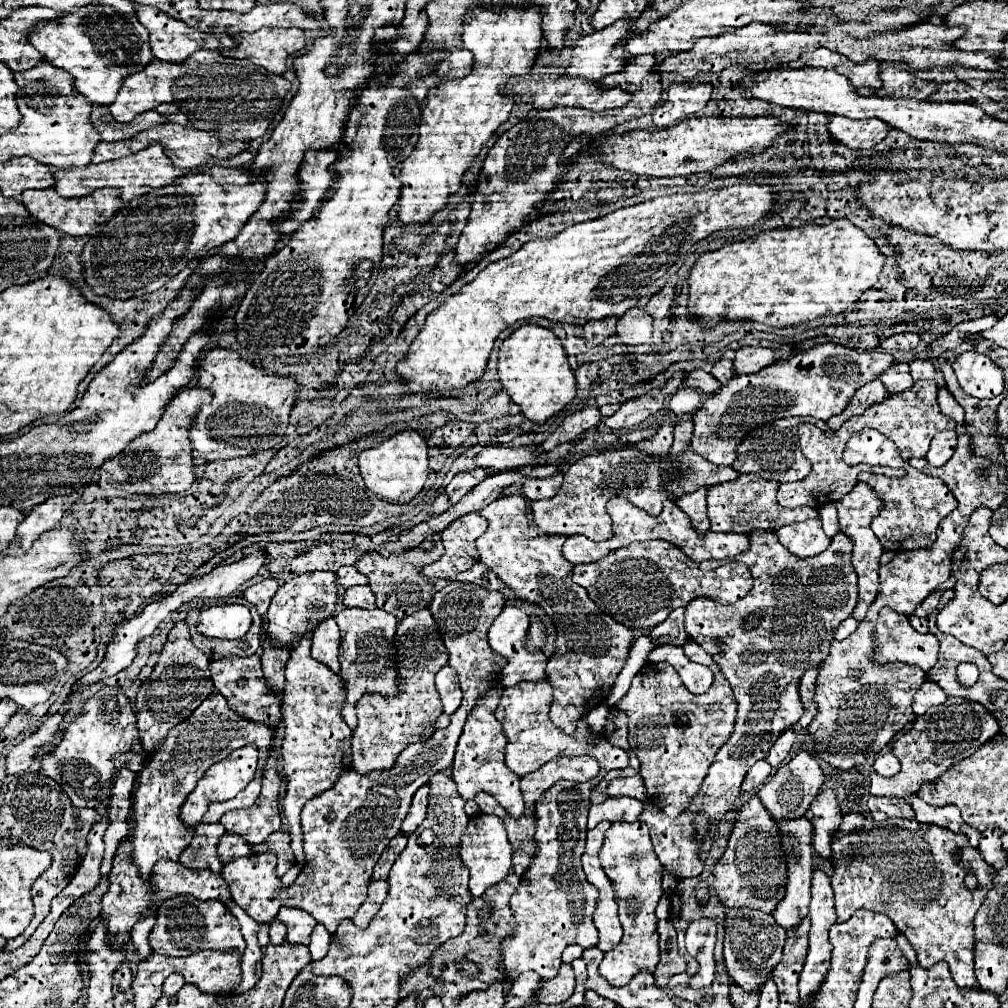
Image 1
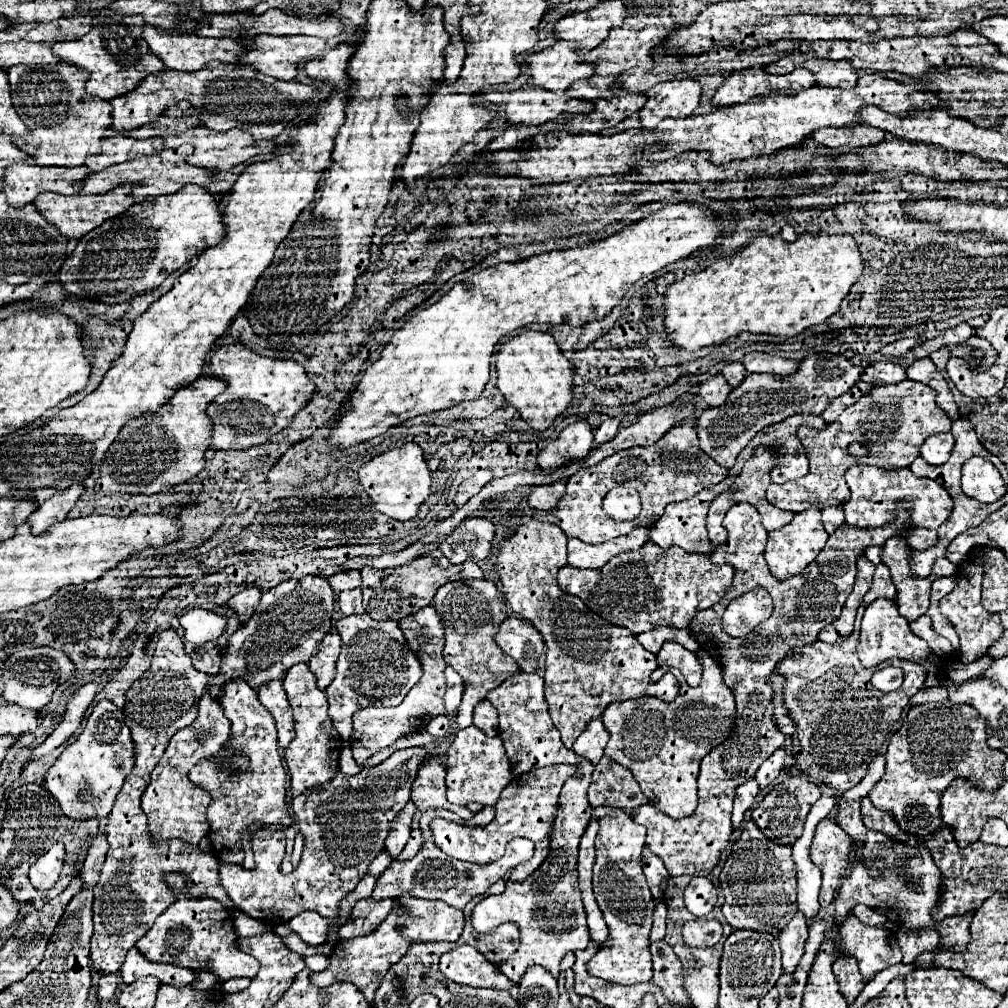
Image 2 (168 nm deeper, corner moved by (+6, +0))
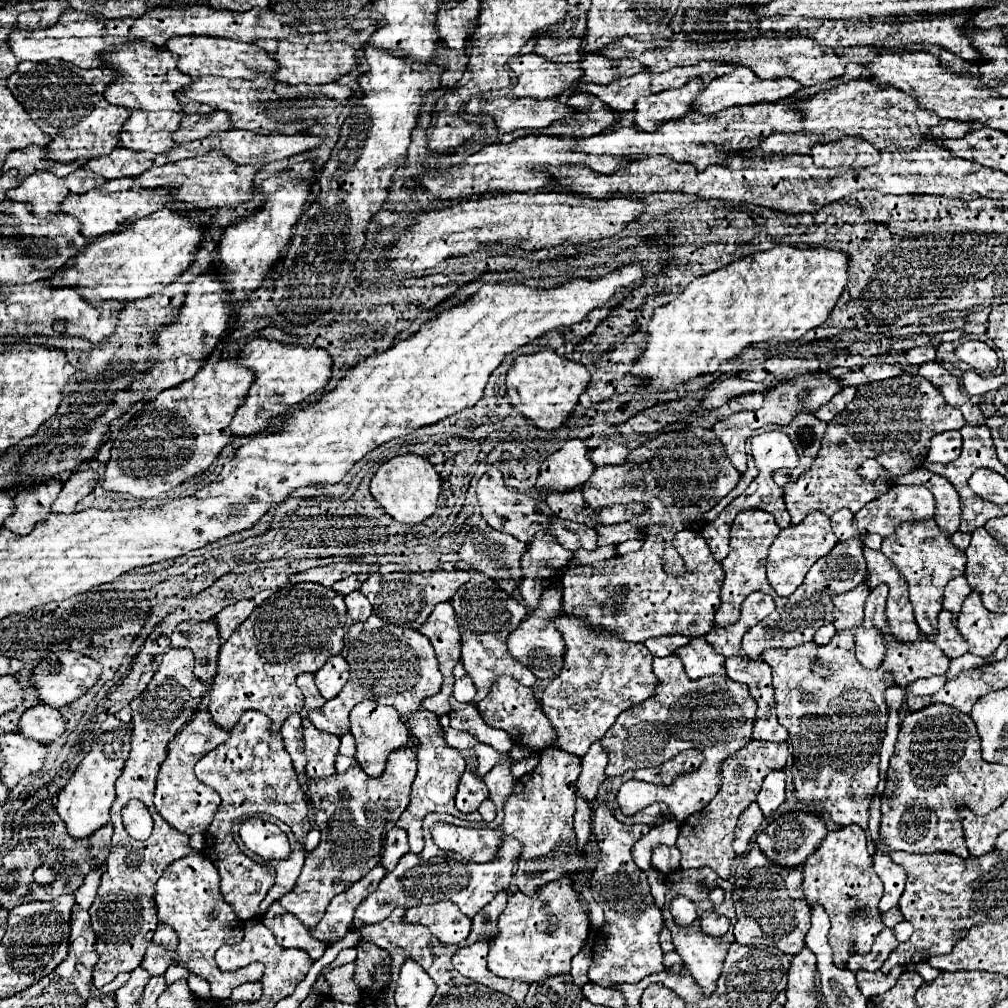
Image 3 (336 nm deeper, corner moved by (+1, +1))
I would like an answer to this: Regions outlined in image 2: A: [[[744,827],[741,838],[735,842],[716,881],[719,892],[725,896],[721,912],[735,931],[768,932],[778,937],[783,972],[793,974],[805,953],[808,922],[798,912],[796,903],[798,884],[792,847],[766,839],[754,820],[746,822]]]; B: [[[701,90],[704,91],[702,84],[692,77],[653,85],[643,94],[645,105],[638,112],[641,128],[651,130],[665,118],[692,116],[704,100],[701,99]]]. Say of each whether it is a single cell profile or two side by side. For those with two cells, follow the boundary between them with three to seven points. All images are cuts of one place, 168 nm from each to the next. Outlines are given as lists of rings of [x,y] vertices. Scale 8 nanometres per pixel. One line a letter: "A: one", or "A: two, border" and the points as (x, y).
A: two, border (797, 911), (786, 924), (778, 936)
B: one

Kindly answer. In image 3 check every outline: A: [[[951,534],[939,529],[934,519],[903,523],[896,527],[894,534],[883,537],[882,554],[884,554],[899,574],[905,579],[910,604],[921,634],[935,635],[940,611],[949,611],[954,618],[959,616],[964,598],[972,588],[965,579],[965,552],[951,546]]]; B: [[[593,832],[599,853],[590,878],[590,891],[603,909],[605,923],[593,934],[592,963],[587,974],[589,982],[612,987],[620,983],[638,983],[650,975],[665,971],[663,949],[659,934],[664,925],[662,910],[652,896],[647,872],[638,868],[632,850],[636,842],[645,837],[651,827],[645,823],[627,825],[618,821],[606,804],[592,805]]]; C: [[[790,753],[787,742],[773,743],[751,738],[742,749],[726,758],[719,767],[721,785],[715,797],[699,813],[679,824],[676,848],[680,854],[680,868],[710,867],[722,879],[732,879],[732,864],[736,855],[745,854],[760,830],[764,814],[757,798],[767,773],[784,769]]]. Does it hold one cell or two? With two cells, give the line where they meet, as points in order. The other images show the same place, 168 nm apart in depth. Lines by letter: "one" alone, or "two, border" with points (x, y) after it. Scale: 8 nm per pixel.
A: two, border (964, 576), (955, 576), (943, 588), (941, 603), (943, 609)
B: one
C: two, border (754, 800), (738, 815), (734, 827), (732, 847), (737, 854)

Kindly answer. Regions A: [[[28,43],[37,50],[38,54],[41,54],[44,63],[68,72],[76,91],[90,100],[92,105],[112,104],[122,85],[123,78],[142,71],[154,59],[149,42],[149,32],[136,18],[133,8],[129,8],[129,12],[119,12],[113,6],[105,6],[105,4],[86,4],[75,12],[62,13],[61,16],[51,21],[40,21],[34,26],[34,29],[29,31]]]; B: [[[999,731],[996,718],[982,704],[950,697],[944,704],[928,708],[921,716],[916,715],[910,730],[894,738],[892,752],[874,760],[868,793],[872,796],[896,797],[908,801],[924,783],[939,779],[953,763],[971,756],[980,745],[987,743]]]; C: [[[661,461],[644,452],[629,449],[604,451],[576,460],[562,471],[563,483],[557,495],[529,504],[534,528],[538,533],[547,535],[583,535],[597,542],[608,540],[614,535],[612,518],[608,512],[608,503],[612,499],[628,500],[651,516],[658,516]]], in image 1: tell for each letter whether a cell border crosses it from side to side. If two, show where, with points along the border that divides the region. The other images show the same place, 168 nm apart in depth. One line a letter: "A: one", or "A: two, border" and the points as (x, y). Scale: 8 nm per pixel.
A: one
B: two, border (892, 751), (900, 764), (898, 771), (888, 777), (874, 772)
C: one

